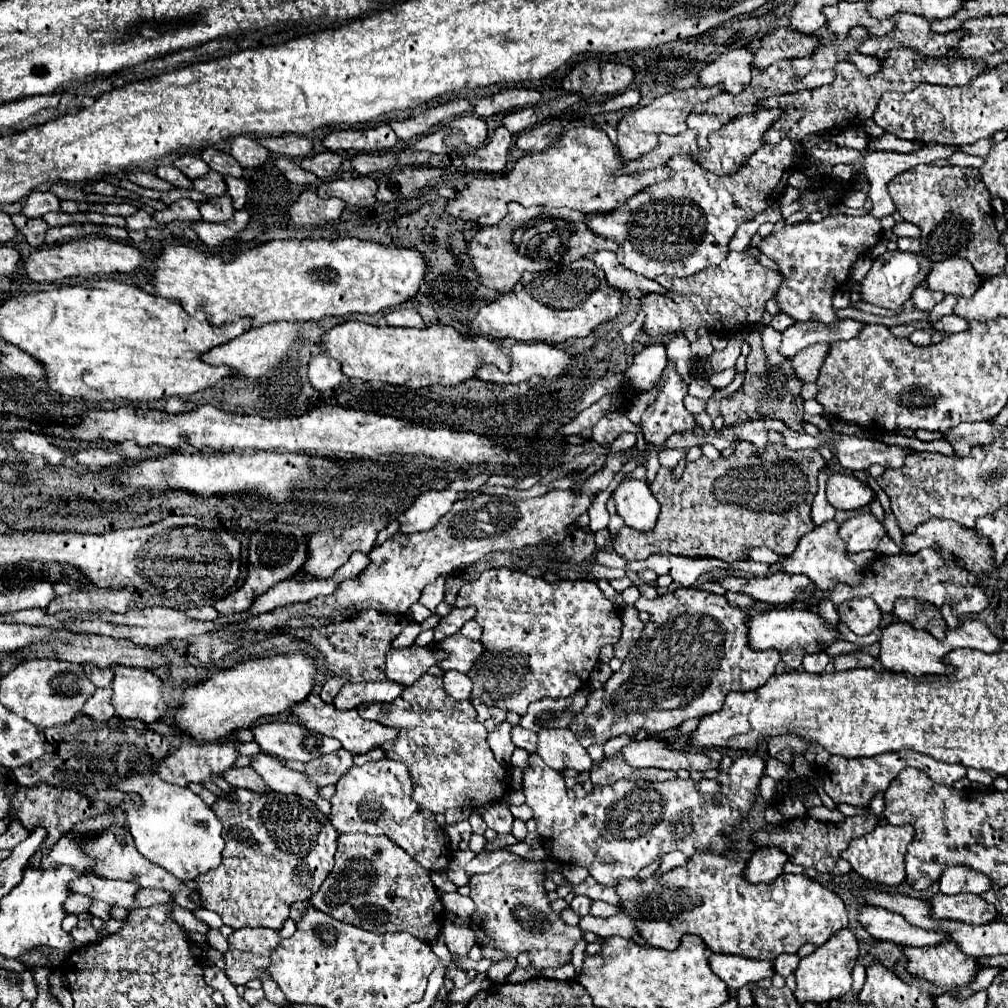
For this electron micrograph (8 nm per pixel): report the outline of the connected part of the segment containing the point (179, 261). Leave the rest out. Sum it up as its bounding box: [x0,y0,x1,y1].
[151,239,425,327]

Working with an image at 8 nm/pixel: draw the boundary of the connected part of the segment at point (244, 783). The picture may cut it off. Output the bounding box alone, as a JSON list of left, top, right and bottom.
[221,767,265,793]

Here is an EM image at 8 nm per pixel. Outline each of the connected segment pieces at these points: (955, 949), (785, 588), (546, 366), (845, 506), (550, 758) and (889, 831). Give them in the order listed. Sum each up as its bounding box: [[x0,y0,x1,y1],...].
[[905,941,977,993],[713,573,811,603],[475,343,571,385],[827,473,875,511],[537,729,591,771],[841,823,915,887]]

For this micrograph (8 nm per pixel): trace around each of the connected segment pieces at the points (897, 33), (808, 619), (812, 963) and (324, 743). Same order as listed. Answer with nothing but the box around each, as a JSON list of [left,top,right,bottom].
[[891,13,961,57],[747,607,839,669],[793,929,857,1005],[251,721,341,763]]

